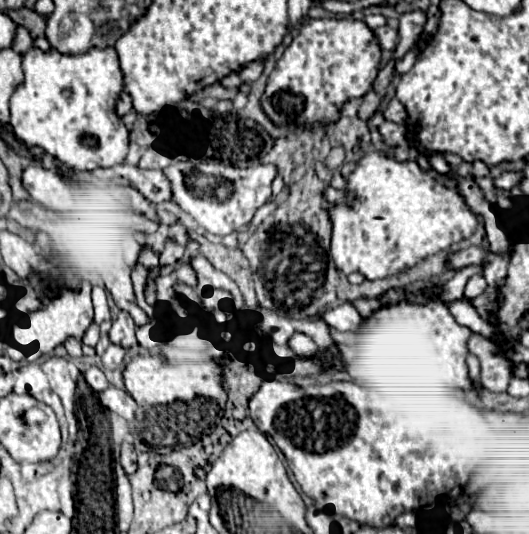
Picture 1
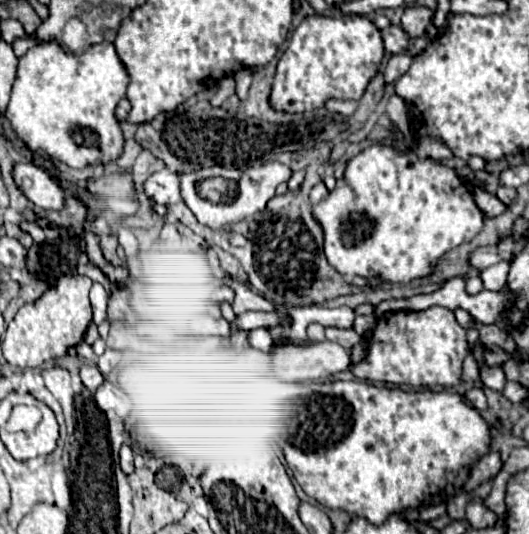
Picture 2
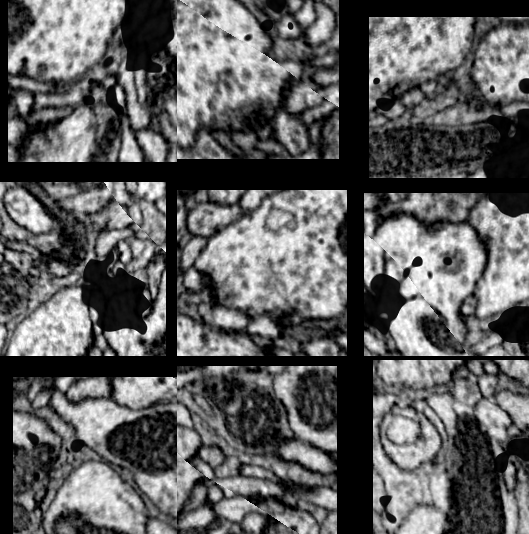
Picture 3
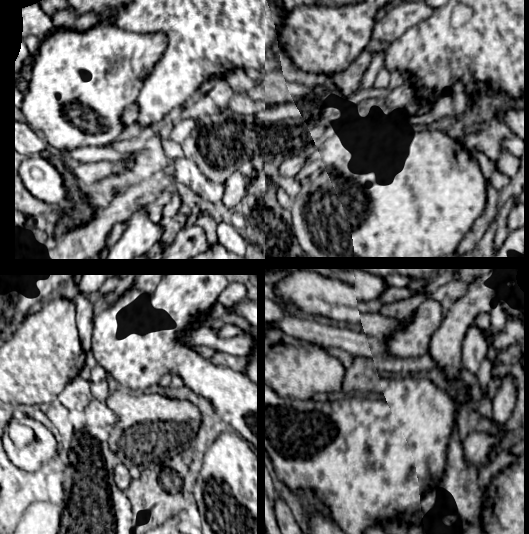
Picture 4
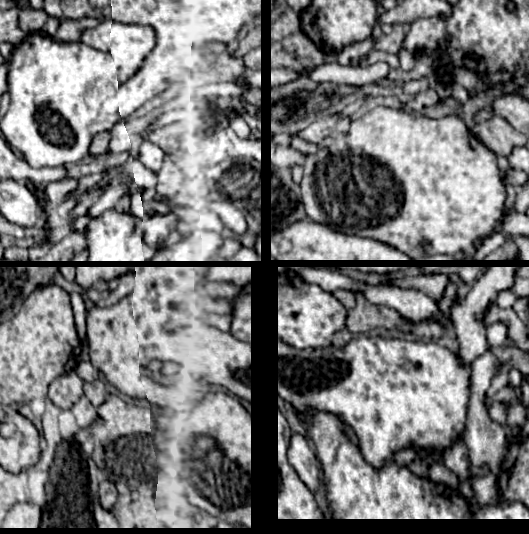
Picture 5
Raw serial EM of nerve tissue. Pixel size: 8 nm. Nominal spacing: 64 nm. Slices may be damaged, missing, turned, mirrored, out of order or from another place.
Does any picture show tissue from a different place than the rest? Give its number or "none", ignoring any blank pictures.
none

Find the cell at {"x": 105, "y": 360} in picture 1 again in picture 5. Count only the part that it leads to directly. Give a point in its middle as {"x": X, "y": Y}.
{"x": 94, "y": 391}

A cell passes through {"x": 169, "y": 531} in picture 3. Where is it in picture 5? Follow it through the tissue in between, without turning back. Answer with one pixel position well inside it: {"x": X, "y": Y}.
{"x": 302, "y": 458}

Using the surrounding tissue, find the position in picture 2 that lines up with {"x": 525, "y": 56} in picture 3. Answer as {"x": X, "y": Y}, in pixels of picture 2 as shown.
{"x": 338, "y": 49}

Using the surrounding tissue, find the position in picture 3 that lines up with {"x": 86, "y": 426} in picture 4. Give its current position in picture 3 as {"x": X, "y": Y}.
{"x": 471, "y": 423}

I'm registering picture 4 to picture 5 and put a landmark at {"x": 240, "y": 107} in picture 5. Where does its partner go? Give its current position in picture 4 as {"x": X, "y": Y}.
{"x": 263, "y": 138}

